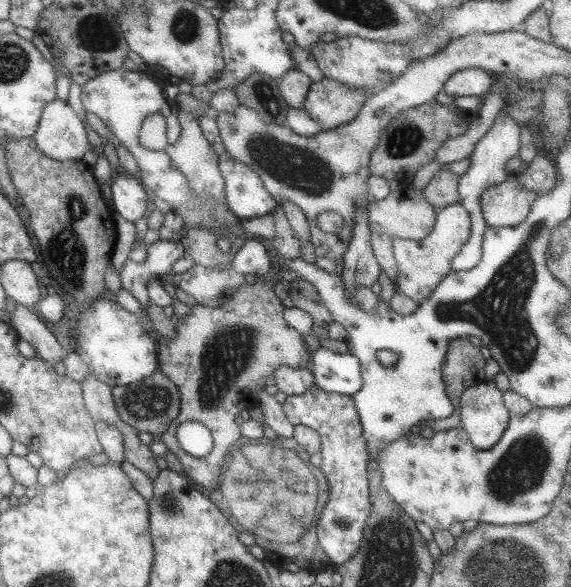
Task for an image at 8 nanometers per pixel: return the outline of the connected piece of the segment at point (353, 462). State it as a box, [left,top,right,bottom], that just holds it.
[281,384,371,567]

